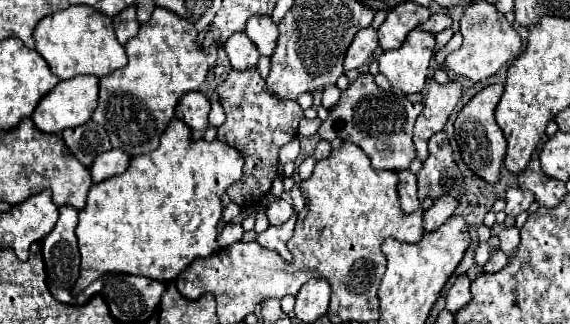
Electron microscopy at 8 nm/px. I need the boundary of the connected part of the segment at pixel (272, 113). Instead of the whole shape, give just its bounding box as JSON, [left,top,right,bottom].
[216,68,304,208]

